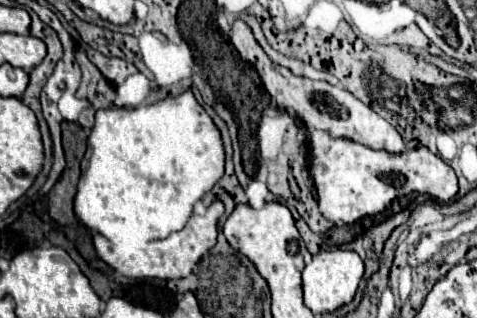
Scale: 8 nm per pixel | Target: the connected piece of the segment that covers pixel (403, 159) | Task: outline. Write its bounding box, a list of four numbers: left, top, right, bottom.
[311,131,457,223]

